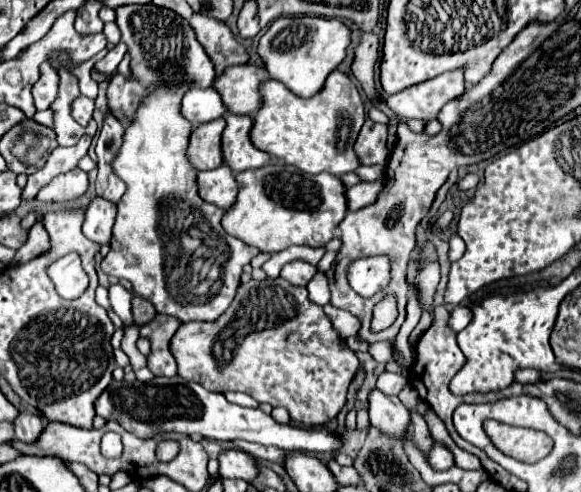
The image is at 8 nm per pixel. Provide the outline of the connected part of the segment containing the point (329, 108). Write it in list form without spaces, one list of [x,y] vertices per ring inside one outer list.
[[[335,70],[327,78],[321,94],[313,98],[293,96],[281,82],[267,80],[261,84],[261,96],[263,106],[253,116],[255,124],[251,130],[251,140],[259,150],[309,174],[329,172],[343,176],[361,166],[353,144],[363,126],[363,102],[349,76]]]

